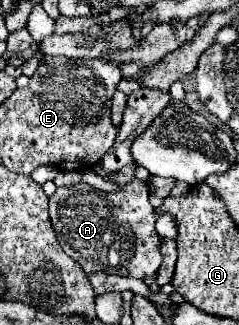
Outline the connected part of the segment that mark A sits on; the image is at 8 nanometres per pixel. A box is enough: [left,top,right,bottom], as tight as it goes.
[49,181,159,279]

